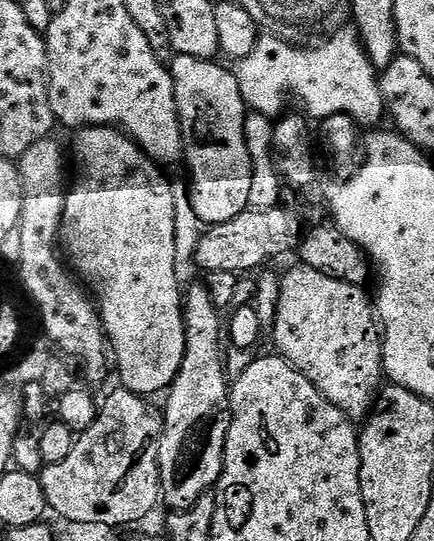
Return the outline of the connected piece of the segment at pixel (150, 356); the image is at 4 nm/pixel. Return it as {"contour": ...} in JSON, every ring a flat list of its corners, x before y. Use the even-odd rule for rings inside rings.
{"contour":[[85,127,77,135,80,135,76,139,80,176,64,197,64,216,60,222,62,251,71,270,94,296,114,356,114,371,120,374,122,387,136,395,154,397,171,387,186,353,182,288,175,280,174,271,172,184,151,157,123,131,115,127]]}

